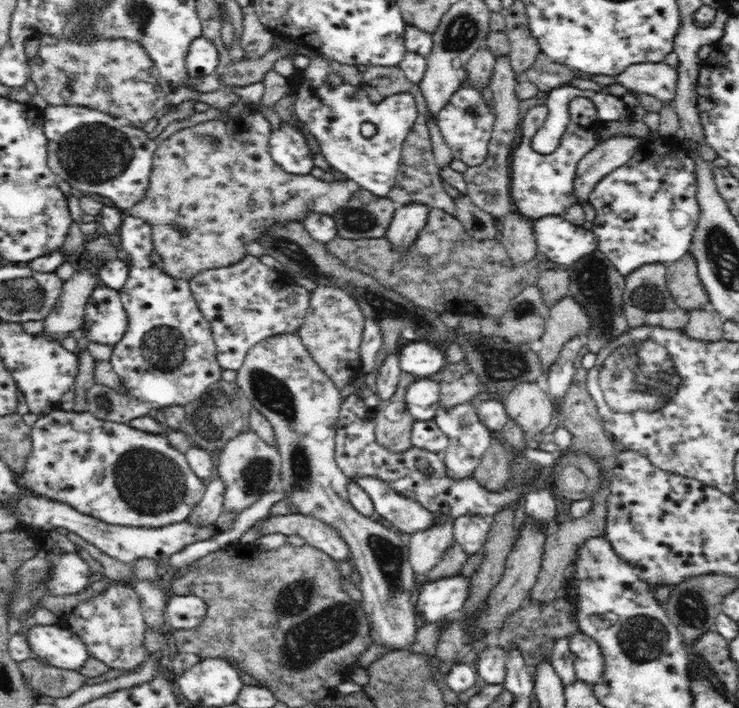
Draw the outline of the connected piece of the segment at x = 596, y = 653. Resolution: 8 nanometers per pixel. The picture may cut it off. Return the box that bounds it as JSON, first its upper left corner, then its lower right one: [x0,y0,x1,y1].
[569,633,603,686]

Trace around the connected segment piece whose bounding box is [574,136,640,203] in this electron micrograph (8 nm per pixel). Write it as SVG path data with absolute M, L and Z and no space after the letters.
M614 136L588 152L580 160L574 178L576 202L586 202L591 190L602 178L633 161L633 155L640 148L638 140L634 136Z

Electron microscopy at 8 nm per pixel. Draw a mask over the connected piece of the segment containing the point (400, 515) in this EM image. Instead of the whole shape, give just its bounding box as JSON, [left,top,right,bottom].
[353,477,437,535]

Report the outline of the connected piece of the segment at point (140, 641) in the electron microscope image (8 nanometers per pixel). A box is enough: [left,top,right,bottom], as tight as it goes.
[57,585,147,672]

